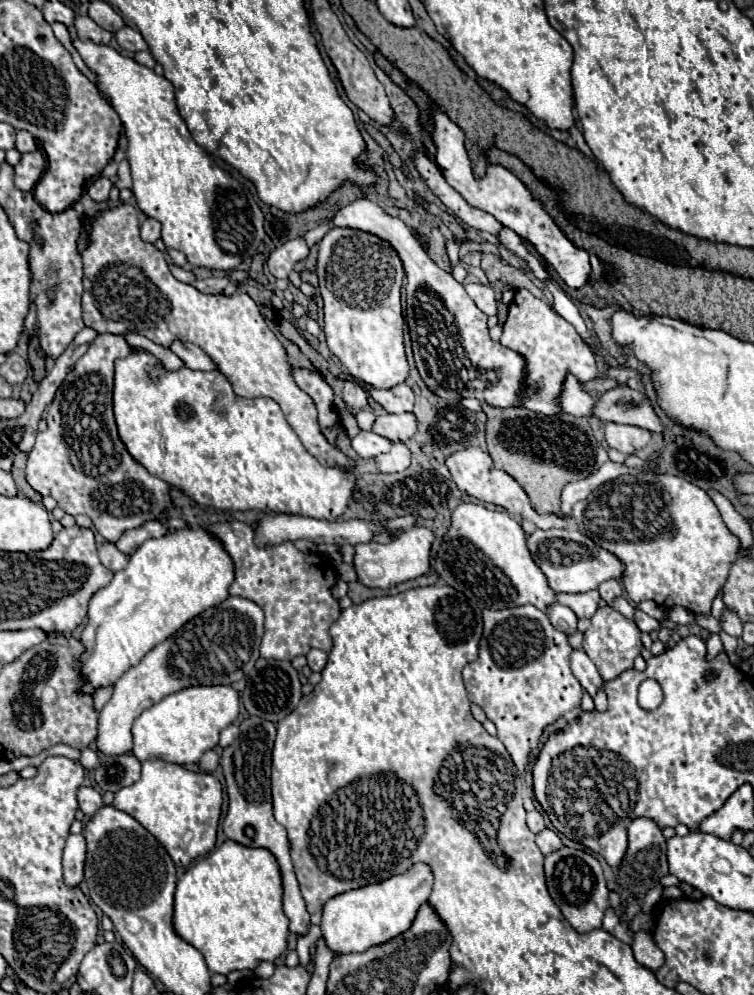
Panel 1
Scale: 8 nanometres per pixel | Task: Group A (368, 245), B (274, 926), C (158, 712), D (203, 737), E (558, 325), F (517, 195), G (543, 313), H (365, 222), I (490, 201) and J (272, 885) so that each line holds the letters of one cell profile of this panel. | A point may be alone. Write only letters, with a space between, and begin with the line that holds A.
A
B J
C D
E G
F I
H

